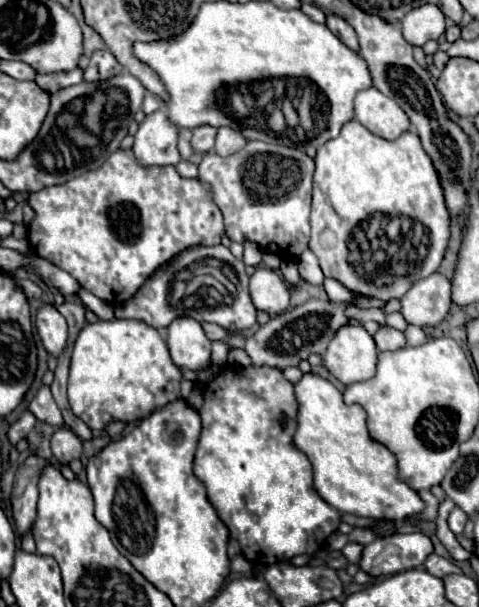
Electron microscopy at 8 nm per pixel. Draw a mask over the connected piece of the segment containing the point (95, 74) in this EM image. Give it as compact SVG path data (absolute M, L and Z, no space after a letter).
M97 50L91 56L91 64L85 70L83 78L87 82L99 82L99 80L109 80L121 72L123 72L123 66L117 62L117 58L111 52Z

